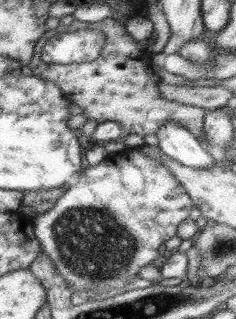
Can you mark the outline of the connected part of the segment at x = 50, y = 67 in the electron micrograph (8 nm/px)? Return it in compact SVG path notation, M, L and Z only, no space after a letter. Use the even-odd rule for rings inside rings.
M106 18L101 22L96 22L91 24L90 22L79 22L75 20L70 24L70 26L60 25L55 30L46 30L46 33L37 40L36 46L34 48L35 54L30 62L30 69L34 76L40 77L42 80L50 80L54 84L58 85L58 88L67 96L68 99L72 99L72 102L76 103L78 106L84 108L82 114L88 119L88 121L96 121L96 123L102 122L116 122L122 131L124 131L124 137L130 134L137 134L142 137L148 135L154 135L164 124L169 122L176 122L180 126L184 126L184 129L188 130L193 136L205 142L206 137L204 137L204 116L206 110L203 108L196 108L196 106L180 104L179 102L172 102L171 100L166 100L161 96L159 88L155 81L152 81L150 77L146 74L146 70L152 65L151 54L146 52L146 50L140 50L138 42L132 39L132 36L128 35L124 25L120 25L115 18ZM80 30L94 30L102 33L106 36L104 39L104 50L102 50L101 56L98 56L93 62L86 62L83 64L68 64L68 65L58 65L58 64L47 64L41 60L41 50L44 44L48 40L54 38L54 36L63 33L78 32Z

